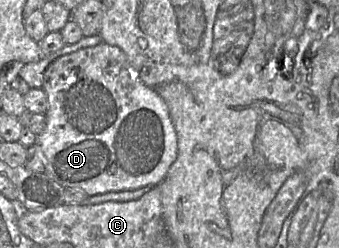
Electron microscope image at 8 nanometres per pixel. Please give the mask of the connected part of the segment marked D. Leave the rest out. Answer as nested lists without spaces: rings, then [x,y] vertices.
[[[101,43],[93,47],[87,47],[62,56],[53,61],[45,70],[42,89],[48,99],[48,110],[45,113],[46,127],[37,135],[38,144],[45,156],[44,173],[64,187],[79,188],[89,196],[108,192],[120,192],[137,190],[147,186],[158,185],[166,176],[170,166],[177,157],[177,134],[172,123],[168,107],[164,100],[151,88],[141,82],[137,72],[130,65],[124,52],[113,45]]]

